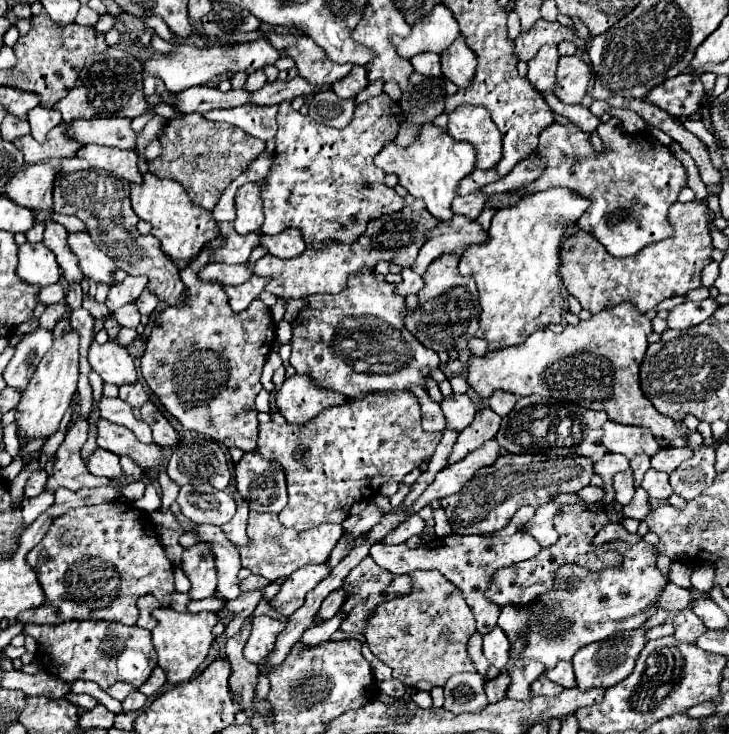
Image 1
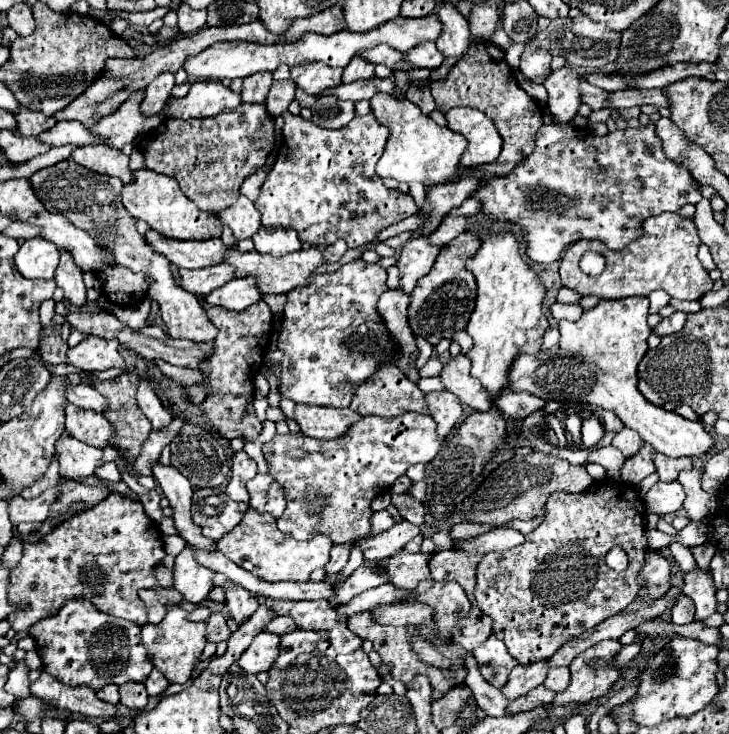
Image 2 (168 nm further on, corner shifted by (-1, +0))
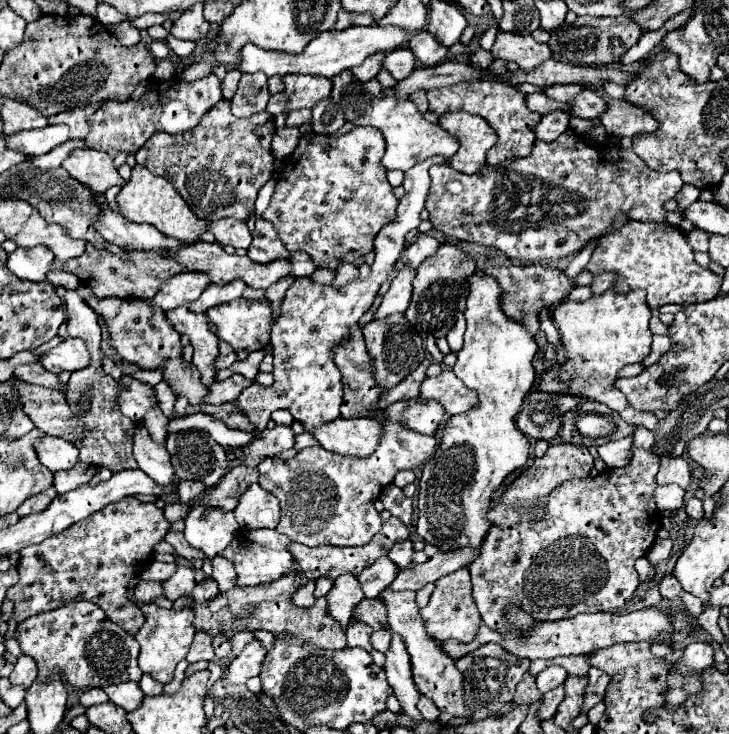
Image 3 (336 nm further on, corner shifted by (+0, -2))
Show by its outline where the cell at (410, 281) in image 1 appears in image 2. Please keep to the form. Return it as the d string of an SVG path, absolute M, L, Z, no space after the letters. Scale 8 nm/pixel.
M389 289L381 295L379 303L377 303L377 309L381 313L381 317L385 319L387 323L387 329L391 331L393 339L403 345L401 347L401 353L395 355L395 365L399 369L409 369L407 371L407 377L417 383L421 377L415 369L413 363L409 363L411 359L411 353L417 349L415 347L415 339L413 339L413 331L409 329L409 323L407 323L407 305L411 301L411 295L409 293L401 293L401 289Z

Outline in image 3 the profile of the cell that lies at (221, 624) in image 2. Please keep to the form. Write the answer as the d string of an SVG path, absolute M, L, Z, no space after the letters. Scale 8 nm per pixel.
M198 631L194 641L192 641L192 647L186 655L186 661L188 663L196 663L196 661L214 661L214 649L212 649L212 637L204 631Z

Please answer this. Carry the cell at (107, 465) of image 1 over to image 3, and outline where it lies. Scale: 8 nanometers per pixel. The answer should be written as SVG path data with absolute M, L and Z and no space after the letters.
M46 435L44 439L34 443L34 449L38 453L40 463L48 467L52 473L72 469L78 463L78 449L64 439Z

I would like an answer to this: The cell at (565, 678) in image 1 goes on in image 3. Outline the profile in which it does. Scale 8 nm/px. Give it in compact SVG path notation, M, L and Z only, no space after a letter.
M550 665L548 669L544 669L536 675L536 685L542 693L546 693L550 689L556 689L560 683L564 683L567 677L568 673L562 666Z

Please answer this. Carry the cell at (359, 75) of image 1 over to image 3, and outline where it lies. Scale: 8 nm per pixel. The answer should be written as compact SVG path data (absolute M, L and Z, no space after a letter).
M370 55L362 65L352 67L352 73L360 81L370 81L378 75L378 71L382 69L382 63L384 63L384 55Z

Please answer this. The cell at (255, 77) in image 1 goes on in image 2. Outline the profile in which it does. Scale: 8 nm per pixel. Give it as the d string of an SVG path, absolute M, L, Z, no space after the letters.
M255 73L253 77L245 77L241 99L245 103L265 103L271 81L273 81L271 73Z

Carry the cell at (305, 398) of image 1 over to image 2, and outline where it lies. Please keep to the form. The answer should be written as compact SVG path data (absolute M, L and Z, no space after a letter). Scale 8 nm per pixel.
M295 405L295 421L301 433L315 439L335 439L341 437L361 415L353 413L349 407L315 407L315 405Z

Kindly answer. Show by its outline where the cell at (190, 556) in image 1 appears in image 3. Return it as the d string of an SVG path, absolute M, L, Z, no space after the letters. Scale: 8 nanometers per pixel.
M180 565L178 571L162 581L162 589L164 589L164 597L170 599L170 601L176 601L178 597L184 597L184 595L190 595L192 589L194 589L196 581L194 581L194 571L188 567L188 565Z

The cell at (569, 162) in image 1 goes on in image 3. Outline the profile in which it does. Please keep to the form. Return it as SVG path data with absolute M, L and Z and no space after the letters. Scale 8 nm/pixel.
M566 131L552 143L536 141L534 151L528 157L496 167L484 165L474 175L464 175L448 165L434 165L430 169L432 183L426 197L426 209L430 211L432 227L460 241L494 247L520 263L554 265L558 259L584 249L590 239L606 233L616 215L626 213L634 221L662 223L666 219L664 203L674 199L684 185L680 173L656 173L636 153L632 153L632 149L606 145L592 147L586 143L588 141L584 137Z

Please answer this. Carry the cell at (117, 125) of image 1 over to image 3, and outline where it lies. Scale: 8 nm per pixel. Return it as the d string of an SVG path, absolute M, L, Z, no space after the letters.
M48 125L44 129L32 129L32 131L20 131L16 135L6 135L6 147L12 151L20 151L28 157L44 155L52 151L56 145L64 143L68 139L68 127L66 125Z

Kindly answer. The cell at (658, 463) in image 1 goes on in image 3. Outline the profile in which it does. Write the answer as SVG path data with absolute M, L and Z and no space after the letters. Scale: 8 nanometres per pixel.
M662 457L660 471L656 475L658 485L670 485L676 483L682 489L690 485L690 469L688 463L682 457Z

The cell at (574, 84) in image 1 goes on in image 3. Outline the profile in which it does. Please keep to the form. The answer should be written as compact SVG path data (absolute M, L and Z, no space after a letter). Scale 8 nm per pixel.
M554 111L554 113L542 115L540 123L536 123L536 127L532 127L532 131L534 131L536 139L550 143L568 129L568 121L570 119L568 119L566 111Z

